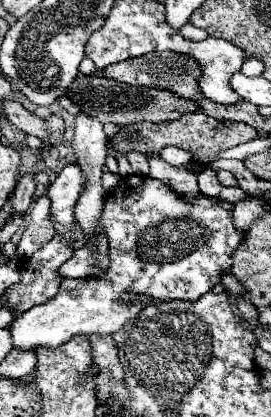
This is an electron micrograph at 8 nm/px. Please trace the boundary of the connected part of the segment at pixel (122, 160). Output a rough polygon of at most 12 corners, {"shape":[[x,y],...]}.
{"shape":[[108,147],[108,154],[118,161],[121,177],[134,174],[127,158]]}

